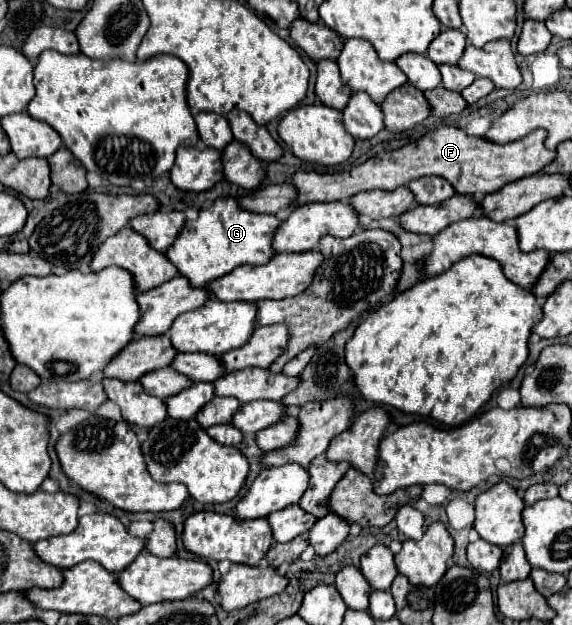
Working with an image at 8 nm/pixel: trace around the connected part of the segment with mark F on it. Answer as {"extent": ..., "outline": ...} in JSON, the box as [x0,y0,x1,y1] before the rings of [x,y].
{"extent":[291,126,555,206],"outline":[[[443,126],[433,132],[427,132],[419,140],[409,142],[399,150],[377,154],[351,170],[327,172],[327,174],[315,170],[295,172],[291,180],[295,182],[295,190],[297,190],[295,206],[307,202],[333,202],[333,200],[343,202],[349,196],[365,190],[395,190],[423,176],[445,178],[455,188],[455,192],[481,198],[485,194],[501,190],[509,182],[541,172],[543,166],[547,166],[555,158],[555,152],[547,150],[543,142],[545,142],[545,130],[535,130],[515,142],[493,144],[485,138],[469,136],[461,128]]]}

